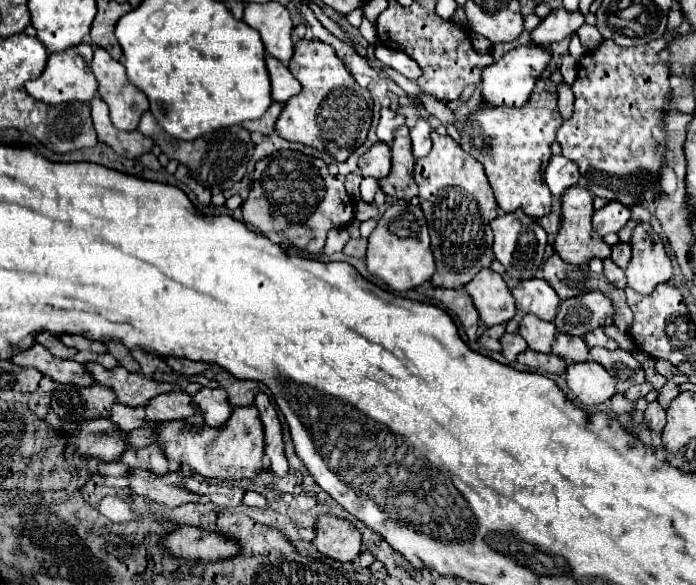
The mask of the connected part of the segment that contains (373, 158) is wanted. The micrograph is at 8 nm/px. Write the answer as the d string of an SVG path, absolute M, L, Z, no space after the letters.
M375 143L359 159L359 171L363 177L383 179L391 169L391 151L385 143Z

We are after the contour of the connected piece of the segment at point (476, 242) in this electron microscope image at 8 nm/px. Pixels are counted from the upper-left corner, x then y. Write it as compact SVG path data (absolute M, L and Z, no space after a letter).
M431 133L433 149L427 157L417 159L413 177L419 187L421 209L425 213L431 251L435 255L435 273L431 283L445 289L461 289L467 285L483 267L493 261L493 233L489 221L499 215L491 185L487 183L483 165L471 155L467 155L449 135Z

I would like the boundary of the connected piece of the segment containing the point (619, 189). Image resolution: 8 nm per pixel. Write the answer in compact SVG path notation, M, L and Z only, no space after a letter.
M667 37L651 41L643 47L619 47L613 41L603 41L595 51L585 53L577 67L575 83L571 85L575 93L575 111L571 119L563 121L557 131L557 141L561 145L563 157L579 165L581 177L579 185L587 187L591 195L605 197L607 201L619 201L633 207L639 199L653 201L661 191L657 189L657 171L663 165L655 155L657 143L651 139L651 129L661 121L669 89L669 67L659 61L655 53L667 47Z

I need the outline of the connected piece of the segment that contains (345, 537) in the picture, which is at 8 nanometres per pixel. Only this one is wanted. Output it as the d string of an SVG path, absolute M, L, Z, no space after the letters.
M321 515L315 523L315 539L311 543L321 555L345 563L359 555L361 533L345 519Z

